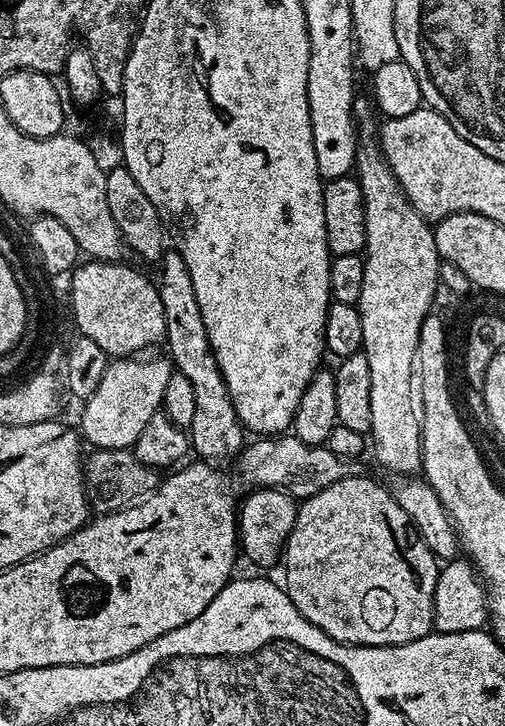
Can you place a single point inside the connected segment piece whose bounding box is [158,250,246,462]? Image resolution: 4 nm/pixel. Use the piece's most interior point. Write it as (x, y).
(216, 434)

